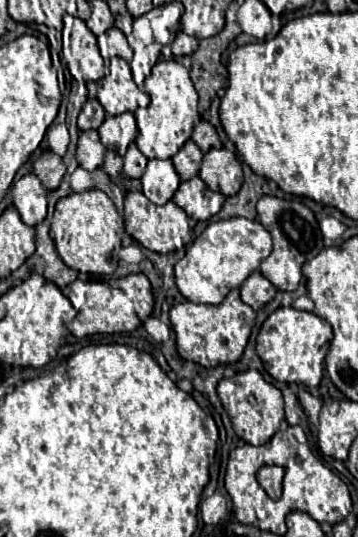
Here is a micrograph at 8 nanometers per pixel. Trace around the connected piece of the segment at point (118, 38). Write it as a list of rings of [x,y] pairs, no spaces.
[[[111,27],[109,31],[99,35],[97,43],[101,56],[107,66],[110,59],[115,56],[123,57],[125,61],[131,61],[131,57],[133,57],[133,49],[129,47],[125,35],[117,27]]]

